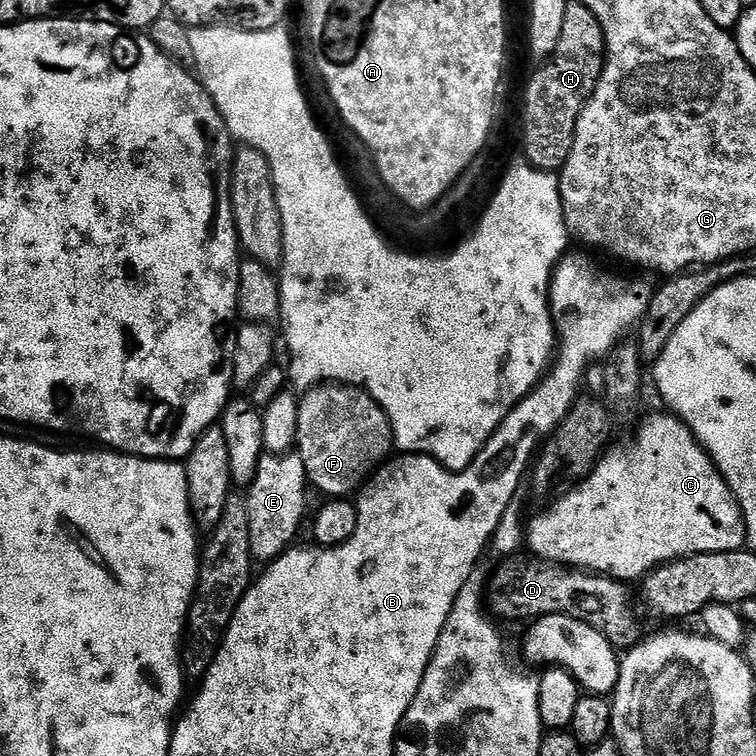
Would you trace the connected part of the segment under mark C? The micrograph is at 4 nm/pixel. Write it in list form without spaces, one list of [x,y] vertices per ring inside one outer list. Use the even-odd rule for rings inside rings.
[[[664,412],[657,416],[645,415],[635,429],[636,437],[629,444],[621,448],[609,447],[589,476],[560,494],[565,496],[557,495],[557,500],[541,516],[527,521],[526,548],[532,551],[529,553],[535,559],[598,572],[621,582],[640,582],[649,572],[670,560],[711,552],[741,551],[748,531],[738,498],[684,421]]]

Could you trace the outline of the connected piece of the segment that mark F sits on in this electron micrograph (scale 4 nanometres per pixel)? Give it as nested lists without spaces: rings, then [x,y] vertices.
[[[335,382],[317,384],[316,387],[307,389],[299,397],[299,402],[296,448],[302,462],[306,462],[309,485],[325,492],[323,495],[328,498],[348,498],[359,493],[372,473],[394,452],[390,418],[385,414],[384,408],[364,389],[355,388],[353,384]]]

